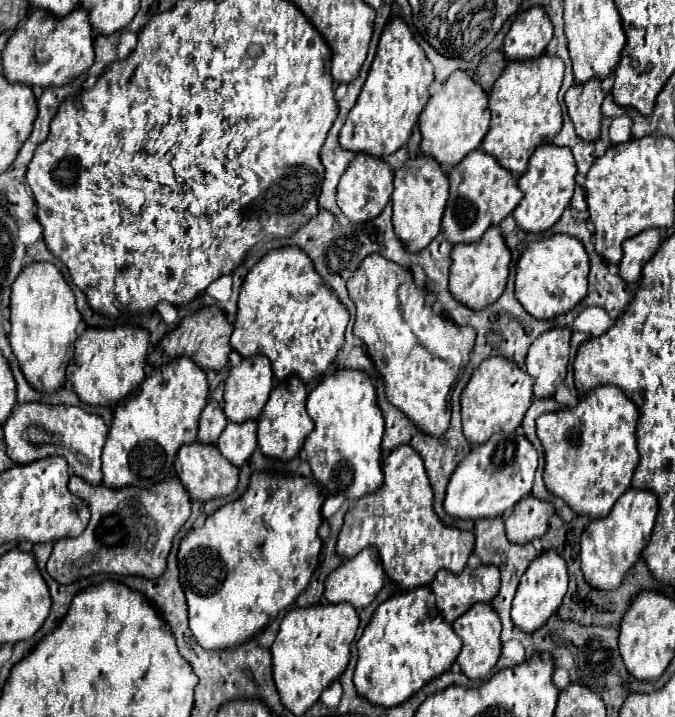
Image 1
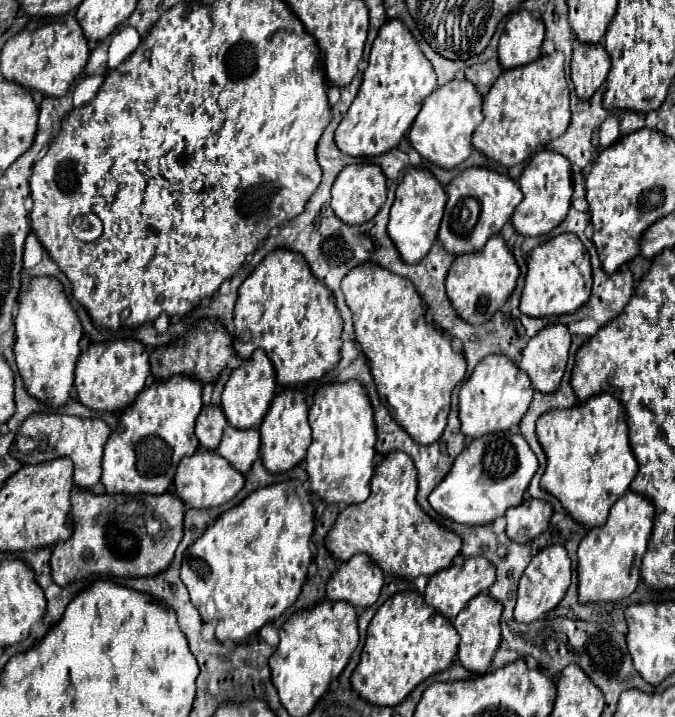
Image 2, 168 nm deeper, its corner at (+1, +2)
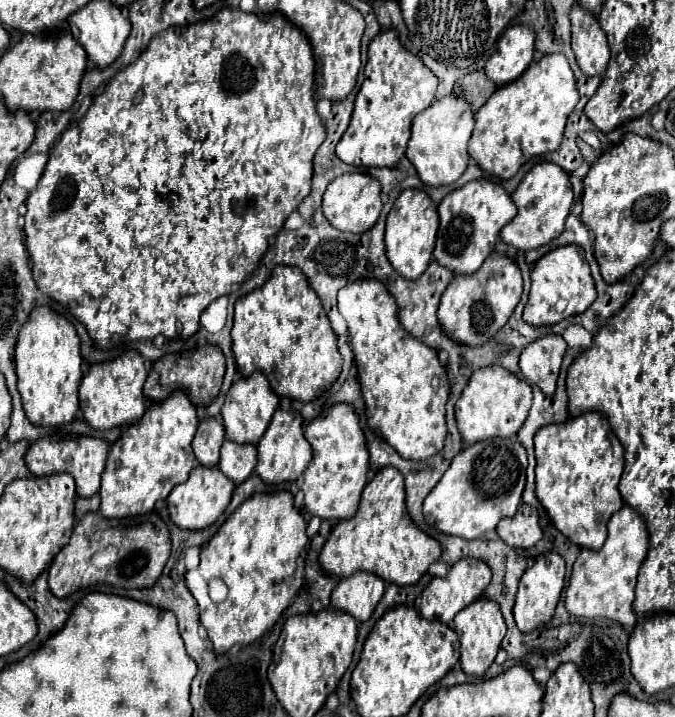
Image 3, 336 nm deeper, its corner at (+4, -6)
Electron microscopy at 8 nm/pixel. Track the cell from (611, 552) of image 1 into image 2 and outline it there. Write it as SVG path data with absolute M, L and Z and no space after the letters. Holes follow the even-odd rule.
M628 490L610 508L604 526L592 528L578 546L580 602L612 602L630 596L640 580L640 562L654 526L654 508L646 496Z

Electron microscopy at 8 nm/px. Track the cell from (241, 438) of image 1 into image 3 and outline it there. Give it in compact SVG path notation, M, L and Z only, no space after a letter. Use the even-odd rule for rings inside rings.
M225 440L221 448L219 470L235 484L245 482L253 474L255 462L257 462L257 448L253 444L235 444L231 440Z

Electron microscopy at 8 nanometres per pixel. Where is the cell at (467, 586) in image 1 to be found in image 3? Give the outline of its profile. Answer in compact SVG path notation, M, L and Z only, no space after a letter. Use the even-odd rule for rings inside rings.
M463 558L451 566L445 578L433 578L421 592L419 600L419 612L427 620L439 620L443 624L449 624L459 610L463 610L467 604L477 600L487 584L491 582L491 570L485 562L477 558Z

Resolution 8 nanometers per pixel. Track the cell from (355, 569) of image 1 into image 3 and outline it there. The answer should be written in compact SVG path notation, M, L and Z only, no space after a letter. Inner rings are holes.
M355 572L337 584L331 594L331 606L349 612L359 622L365 622L373 614L383 592L385 582L379 576L371 572Z

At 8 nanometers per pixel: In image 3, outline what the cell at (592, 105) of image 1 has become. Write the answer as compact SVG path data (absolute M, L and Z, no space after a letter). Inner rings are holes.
M575 4L573 10L569 12L569 18L571 18L573 52L581 70L587 76L603 74L609 62L609 44L597 16Z

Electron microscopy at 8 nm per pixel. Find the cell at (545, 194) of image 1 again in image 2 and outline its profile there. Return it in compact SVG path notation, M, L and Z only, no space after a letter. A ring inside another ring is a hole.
M542 148L530 158L528 166L524 168L524 172L518 180L518 186L524 194L524 198L520 202L520 208L516 208L516 212L512 214L512 224L514 224L516 232L522 236L548 234L568 214L570 198L574 192L572 164L568 164L568 160L564 156L560 156L560 152L552 152L548 148Z

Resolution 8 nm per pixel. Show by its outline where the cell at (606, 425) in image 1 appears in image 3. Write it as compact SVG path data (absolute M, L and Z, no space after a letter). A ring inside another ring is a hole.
M597 412L569 418L565 424L547 424L535 436L535 496L555 528L573 544L589 550L599 550L605 544L607 522L623 506L617 490L625 464L623 446L617 436L615 446L609 438L609 422Z

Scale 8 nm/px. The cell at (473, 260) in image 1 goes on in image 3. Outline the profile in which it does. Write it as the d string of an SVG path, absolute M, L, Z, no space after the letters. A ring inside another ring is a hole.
M491 252L485 264L473 276L455 276L441 296L437 320L445 336L457 344L481 346L489 342L509 320L521 300L523 278L515 260Z

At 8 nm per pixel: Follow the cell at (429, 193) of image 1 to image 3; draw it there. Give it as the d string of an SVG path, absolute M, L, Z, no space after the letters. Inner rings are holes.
M403 190L395 200L385 228L385 252L391 266L405 278L419 278L433 260L435 234L439 228L437 204L423 190Z

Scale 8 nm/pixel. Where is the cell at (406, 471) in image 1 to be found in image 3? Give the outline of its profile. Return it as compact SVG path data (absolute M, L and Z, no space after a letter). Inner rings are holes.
M385 466L379 470L375 478L363 488L361 504L357 514L351 520L341 520L329 534L319 562L321 568L339 578L347 578L359 570L373 572L381 576L385 582L393 582L399 586L417 584L417 580L427 572L427 568L439 560L443 548L441 544L421 532L413 520L405 520L405 484L403 476L397 468Z

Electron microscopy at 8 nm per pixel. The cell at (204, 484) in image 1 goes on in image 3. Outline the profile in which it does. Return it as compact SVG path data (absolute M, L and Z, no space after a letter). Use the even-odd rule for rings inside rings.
M195 466L193 472L189 474L189 480L183 484L177 484L169 498L167 498L167 508L169 508L169 518L175 526L183 530L205 530L217 518L225 512L231 494L235 490L235 484L219 470L219 468L205 468L205 466Z

